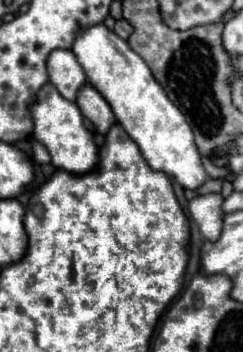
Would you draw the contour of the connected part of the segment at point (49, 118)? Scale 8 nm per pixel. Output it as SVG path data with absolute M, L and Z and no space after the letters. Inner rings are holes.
M45 84L37 100L31 106L33 116L33 138L39 140L51 154L51 164L59 170L65 170L69 174L89 174L99 164L99 148L93 140L93 132L89 132L83 124L83 116L75 102L65 100L53 84Z

